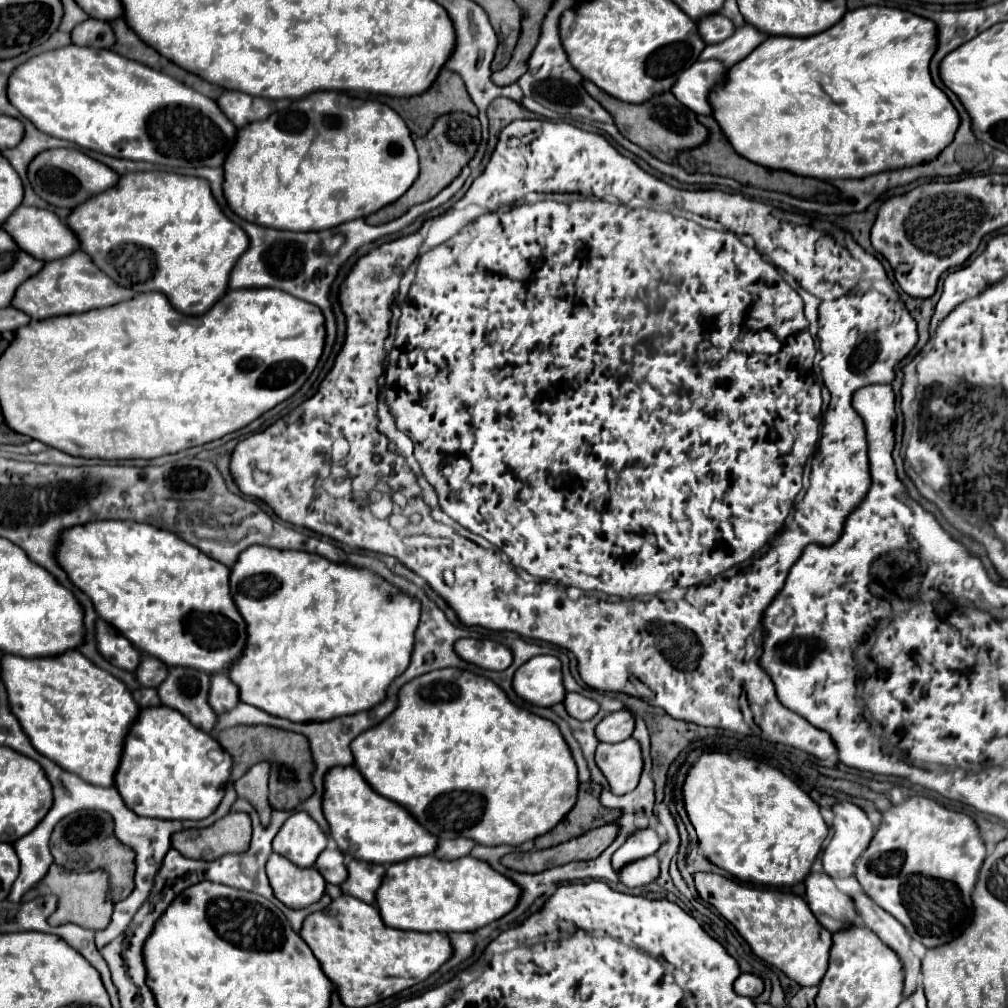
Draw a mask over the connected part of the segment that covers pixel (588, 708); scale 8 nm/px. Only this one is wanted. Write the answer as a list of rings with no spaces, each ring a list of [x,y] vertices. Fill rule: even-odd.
[[[566,694],[564,698],[564,708],[566,712],[576,718],[576,720],[590,720],[598,712],[598,702],[582,696],[582,694]]]

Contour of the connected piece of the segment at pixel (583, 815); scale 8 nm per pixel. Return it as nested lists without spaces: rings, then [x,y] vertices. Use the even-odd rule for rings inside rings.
[[[584,782],[578,786],[578,800],[566,818],[554,826],[550,832],[534,840],[536,848],[550,848],[554,844],[566,842],[590,828],[598,828],[614,822],[620,816],[620,810],[608,810],[600,804],[600,786],[594,782]]]

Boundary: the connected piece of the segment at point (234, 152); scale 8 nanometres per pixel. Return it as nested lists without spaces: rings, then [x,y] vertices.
[[[314,92],[310,96],[304,96],[302,100],[292,102],[288,110],[274,112],[266,120],[258,120],[254,124],[246,124],[244,128],[238,128],[238,136],[236,136],[236,142],[230,150],[230,156],[226,156],[226,160],[224,160],[222,190],[224,190],[224,198],[226,198],[228,206],[232,208],[232,212],[244,220],[250,220],[254,224],[262,224],[266,228],[292,230],[292,232],[312,232],[312,230],[334,228],[338,224],[344,224],[344,222],[356,220],[356,218],[366,218],[368,214],[378,212],[380,208],[398,200],[406,192],[406,188],[410,188],[414,178],[418,178],[418,152],[414,148],[408,126],[390,106],[386,106],[378,100],[350,96],[346,92]]]

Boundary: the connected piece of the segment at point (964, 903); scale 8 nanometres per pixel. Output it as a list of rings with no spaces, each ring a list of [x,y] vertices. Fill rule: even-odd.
[[[910,796],[908,800],[904,800],[904,802],[900,802],[900,804],[892,804],[888,810],[882,810],[882,822],[880,822],[880,826],[876,828],[876,832],[874,832],[868,848],[866,848],[866,850],[862,852],[862,856],[858,858],[856,878],[858,878],[860,886],[862,886],[862,890],[864,890],[876,904],[880,904],[886,912],[890,912],[900,924],[904,924],[904,928],[908,930],[908,934],[910,934],[912,938],[916,938],[918,942],[922,942],[926,948],[936,948],[938,944],[950,942],[954,936],[958,936],[958,934],[970,924],[970,920],[972,920],[972,900],[970,900],[970,896],[972,896],[972,890],[974,890],[974,884],[976,884],[978,868],[982,866],[982,860],[984,860],[984,858],[986,858],[986,846],[984,846],[984,842],[982,842],[982,838],[980,838],[980,832],[978,832],[976,822],[974,822],[970,816],[966,816],[964,812],[946,810],[946,808],[942,808],[940,804],[936,804],[934,800],[930,800],[930,798],[926,798],[926,796]]]

